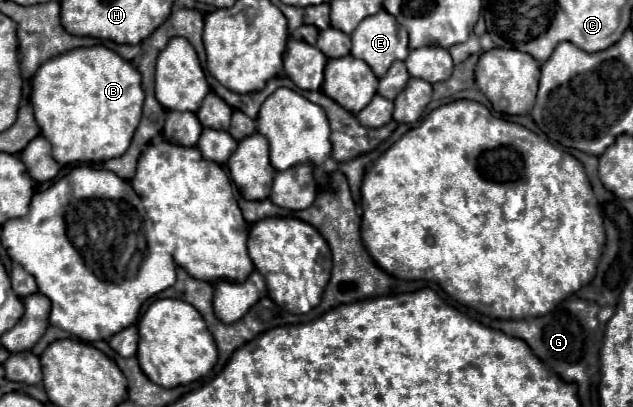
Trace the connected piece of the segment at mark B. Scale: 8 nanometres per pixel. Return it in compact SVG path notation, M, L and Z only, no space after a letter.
M103 45L71 49L67 53L61 53L59 57L53 57L51 61L45 61L33 77L31 91L35 121L41 127L41 135L51 141L53 157L55 161L59 161L59 165L103 163L107 159L121 157L127 151L131 137L139 125L143 99L145 93L141 87L141 73L131 61L125 61L121 55Z

